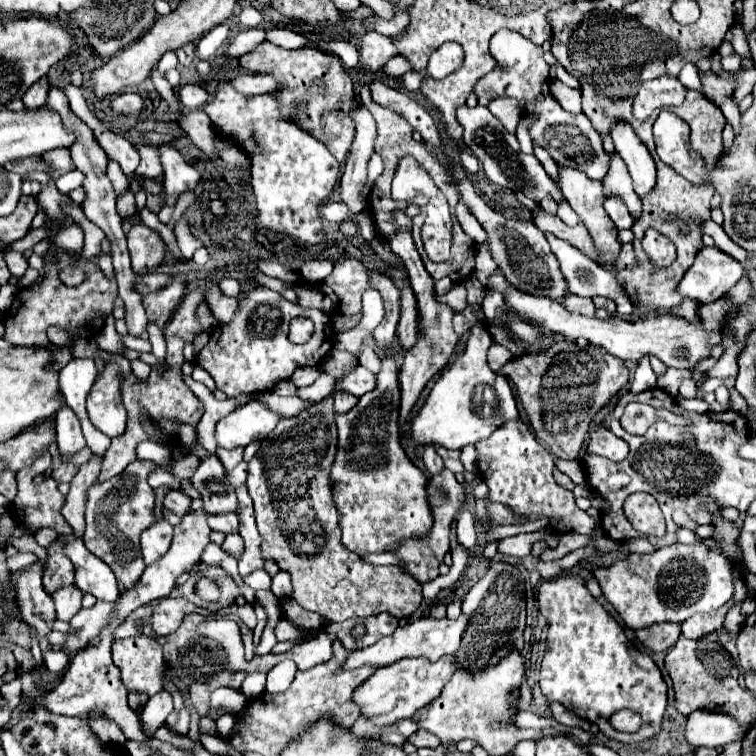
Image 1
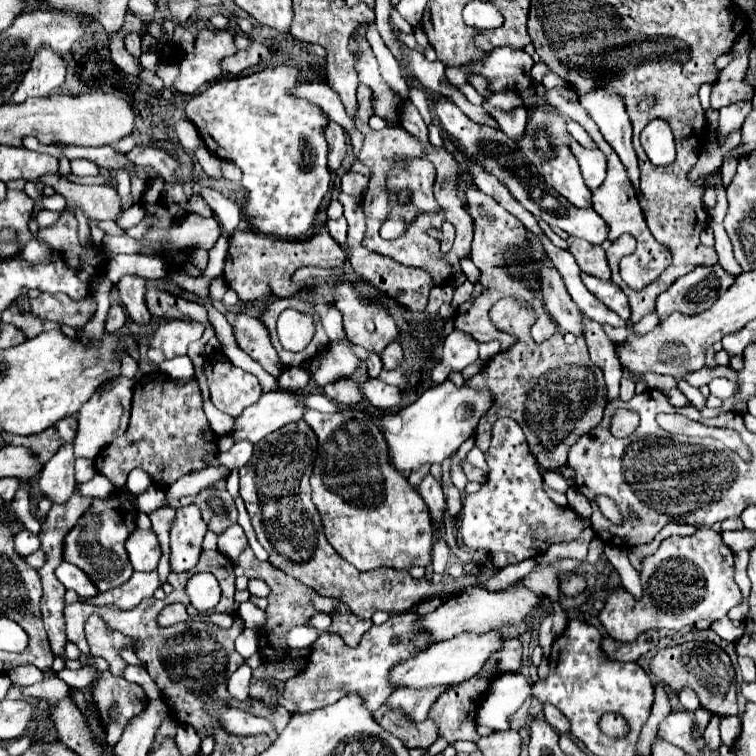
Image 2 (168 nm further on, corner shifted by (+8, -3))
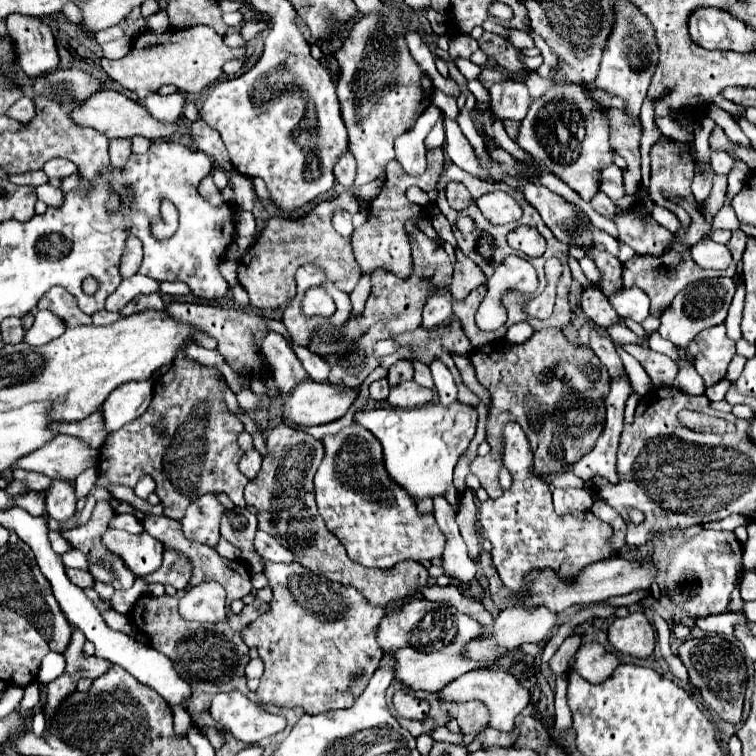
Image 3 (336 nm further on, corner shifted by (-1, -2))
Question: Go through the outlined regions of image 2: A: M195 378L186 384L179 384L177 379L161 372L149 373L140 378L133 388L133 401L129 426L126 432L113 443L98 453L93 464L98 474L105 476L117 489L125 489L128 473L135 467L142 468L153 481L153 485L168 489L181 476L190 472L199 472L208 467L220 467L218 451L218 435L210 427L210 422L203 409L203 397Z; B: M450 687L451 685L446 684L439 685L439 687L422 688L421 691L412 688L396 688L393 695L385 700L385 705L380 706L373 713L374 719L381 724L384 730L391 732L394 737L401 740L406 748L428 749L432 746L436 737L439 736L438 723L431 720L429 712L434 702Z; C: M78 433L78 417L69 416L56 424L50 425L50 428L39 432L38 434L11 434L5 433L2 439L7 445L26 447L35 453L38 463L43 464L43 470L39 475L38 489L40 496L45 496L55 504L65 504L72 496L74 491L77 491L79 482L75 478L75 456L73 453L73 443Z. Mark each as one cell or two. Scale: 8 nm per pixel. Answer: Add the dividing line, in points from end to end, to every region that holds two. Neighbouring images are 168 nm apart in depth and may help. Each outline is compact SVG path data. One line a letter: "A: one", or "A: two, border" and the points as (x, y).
A: one
B: two, border (385, 705), (393, 709), (399, 709), (417, 722), (429, 717)
C: two, border (72, 443), (63, 444), (43, 465)

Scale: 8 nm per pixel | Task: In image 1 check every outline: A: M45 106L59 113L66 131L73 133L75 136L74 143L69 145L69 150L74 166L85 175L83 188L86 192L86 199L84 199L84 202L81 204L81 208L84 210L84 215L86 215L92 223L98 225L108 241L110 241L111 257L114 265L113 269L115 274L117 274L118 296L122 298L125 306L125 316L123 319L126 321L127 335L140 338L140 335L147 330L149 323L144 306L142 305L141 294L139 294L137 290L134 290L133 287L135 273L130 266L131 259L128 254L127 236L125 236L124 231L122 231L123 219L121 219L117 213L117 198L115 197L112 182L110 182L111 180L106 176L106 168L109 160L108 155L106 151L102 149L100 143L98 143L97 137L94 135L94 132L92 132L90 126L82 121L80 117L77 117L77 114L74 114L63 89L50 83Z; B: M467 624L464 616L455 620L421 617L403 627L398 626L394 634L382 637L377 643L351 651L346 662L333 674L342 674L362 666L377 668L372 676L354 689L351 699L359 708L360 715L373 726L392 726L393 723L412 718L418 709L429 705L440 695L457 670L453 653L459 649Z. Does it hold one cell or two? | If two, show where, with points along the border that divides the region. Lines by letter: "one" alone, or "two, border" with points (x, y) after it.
A: one
B: two, border (453, 654), (444, 654), (433, 661), (422, 656), (407, 657), (377, 668)

